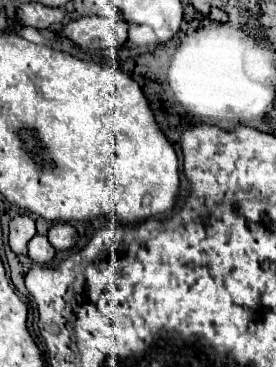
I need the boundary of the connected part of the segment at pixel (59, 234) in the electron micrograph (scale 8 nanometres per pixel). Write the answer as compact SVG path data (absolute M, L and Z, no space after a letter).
M54 224L48 232L48 240L52 242L52 246L58 250L58 252L66 252L66 250L72 250L76 248L80 236L78 232L74 230L74 226L70 224Z

